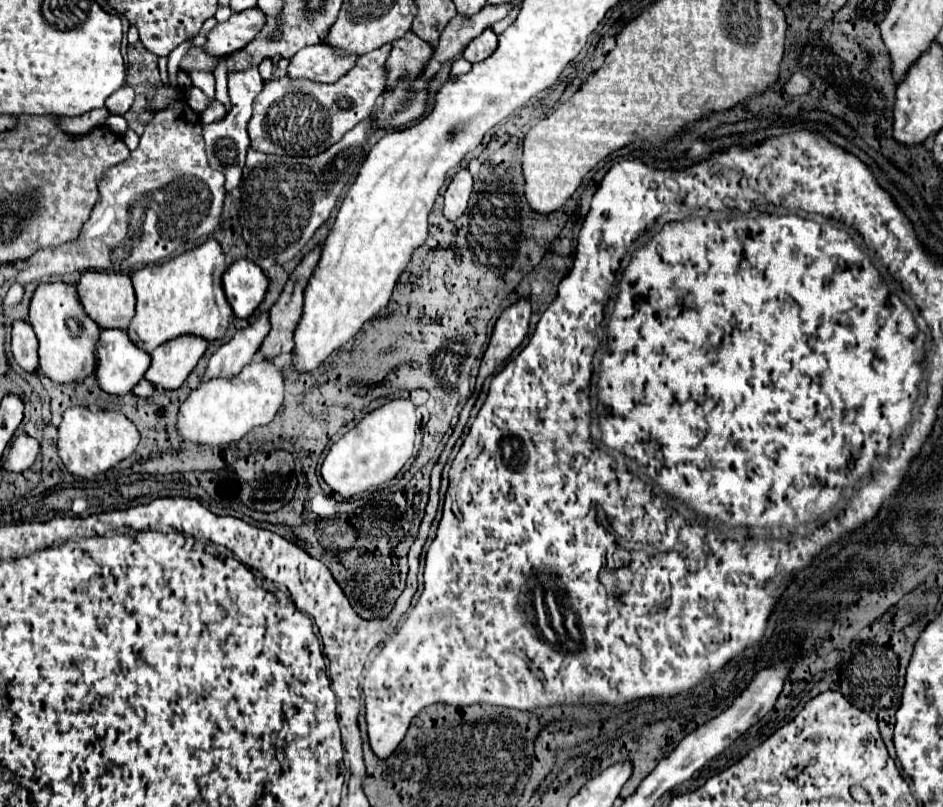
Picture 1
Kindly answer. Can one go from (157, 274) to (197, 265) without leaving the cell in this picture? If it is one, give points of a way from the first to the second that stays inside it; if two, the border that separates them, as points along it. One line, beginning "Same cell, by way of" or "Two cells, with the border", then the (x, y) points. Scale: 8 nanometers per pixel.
Same cell, by way of (177, 281)

